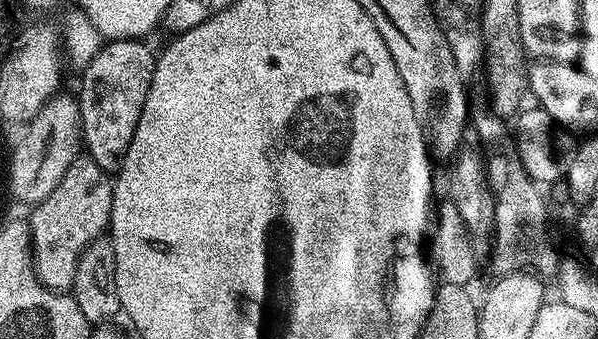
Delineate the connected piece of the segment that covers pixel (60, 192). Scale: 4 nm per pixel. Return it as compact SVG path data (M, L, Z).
M82 153L75 161L71 161L71 165L67 165L67 173L63 173L59 185L55 185L55 189L51 189L51 193L47 193L47 197L43 197L43 201L30 210L33 212L27 215L27 222L29 235L33 239L33 268L37 270L39 281L44 287L50 287L53 291L72 288L76 263L82 251L92 241L106 234L113 204L113 185L110 172L99 169L88 153Z

